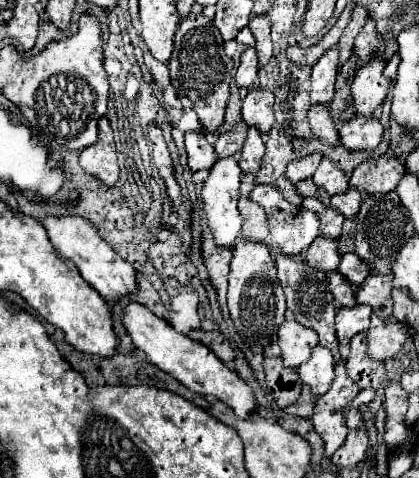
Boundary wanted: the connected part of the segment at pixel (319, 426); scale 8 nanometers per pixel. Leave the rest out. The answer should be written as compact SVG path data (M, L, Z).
M340 358L336 362L336 366L334 366L336 378L330 384L328 392L316 400L314 416L312 416L314 428L326 444L326 456L332 456L336 452L336 448L340 446L340 442L344 442L344 436L348 434L348 426L346 426L342 412L360 392L360 388L354 384L354 380L346 374L344 362L346 362L344 358Z

